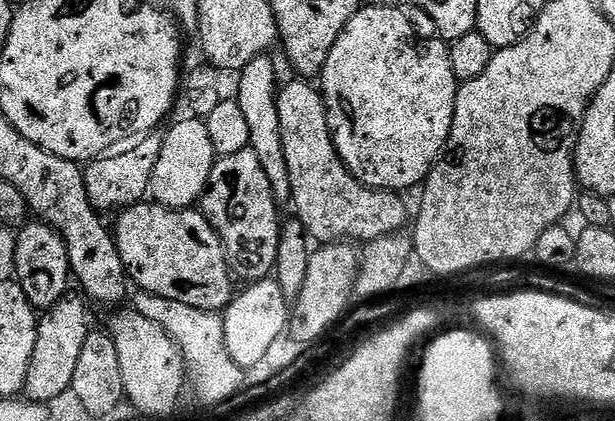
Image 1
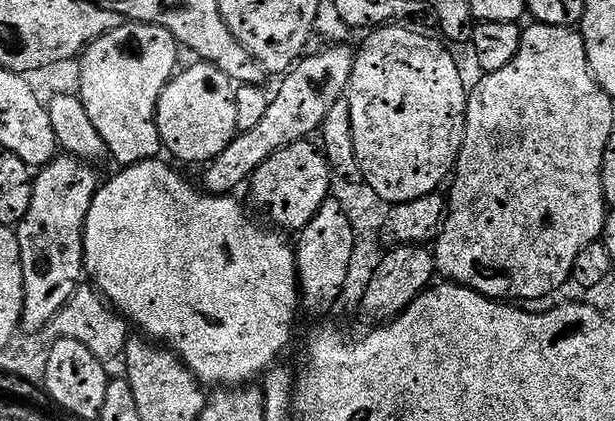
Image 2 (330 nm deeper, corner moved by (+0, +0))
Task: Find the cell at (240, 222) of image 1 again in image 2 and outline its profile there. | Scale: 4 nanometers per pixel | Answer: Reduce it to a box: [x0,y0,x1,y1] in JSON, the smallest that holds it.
[250,140,334,233]

